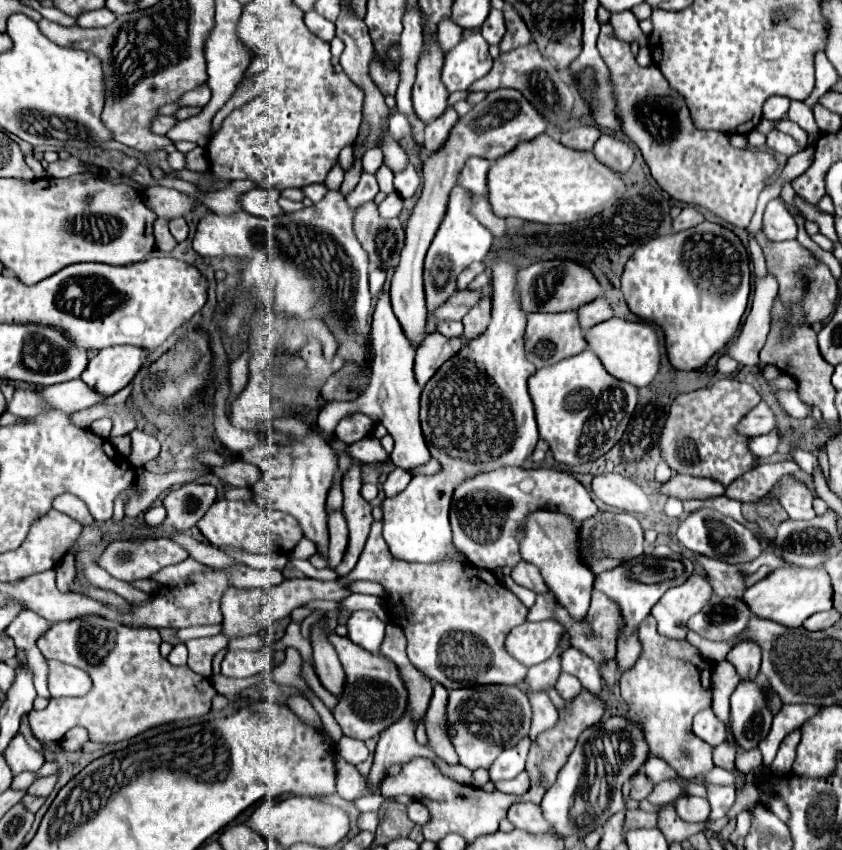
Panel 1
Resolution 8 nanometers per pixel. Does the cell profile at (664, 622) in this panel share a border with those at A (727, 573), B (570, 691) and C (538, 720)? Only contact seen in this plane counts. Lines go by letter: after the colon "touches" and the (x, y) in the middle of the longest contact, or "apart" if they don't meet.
A: touches (708, 580)
B: apart
C: apart

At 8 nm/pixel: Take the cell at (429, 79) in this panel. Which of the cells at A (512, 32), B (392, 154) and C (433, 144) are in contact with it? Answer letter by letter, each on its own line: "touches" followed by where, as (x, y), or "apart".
A: apart
B: apart
C: touches (438, 115)

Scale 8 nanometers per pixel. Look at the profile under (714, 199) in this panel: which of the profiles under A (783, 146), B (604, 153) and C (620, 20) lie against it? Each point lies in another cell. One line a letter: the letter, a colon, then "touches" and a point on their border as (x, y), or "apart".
A: touches (770, 151)
B: touches (632, 144)
C: touches (616, 35)

